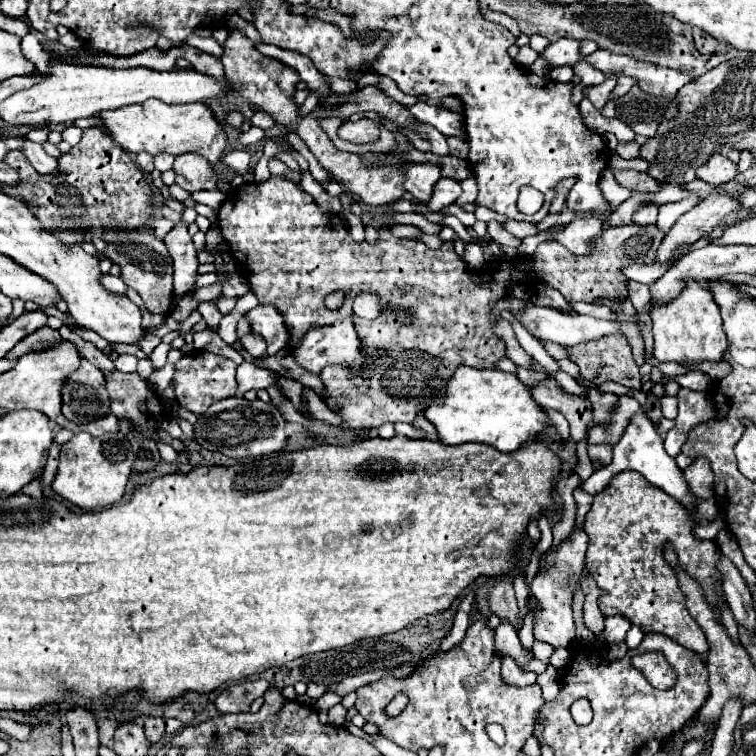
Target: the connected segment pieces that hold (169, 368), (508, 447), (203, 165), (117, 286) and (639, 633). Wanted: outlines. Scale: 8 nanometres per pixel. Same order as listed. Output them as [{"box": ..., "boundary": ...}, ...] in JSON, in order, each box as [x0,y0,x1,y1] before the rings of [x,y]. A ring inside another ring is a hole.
[{"box":[147,363,175,393],"boundary":[[[167,363],[162,369],[154,371],[147,379],[147,383],[155,392],[161,393],[168,384],[171,383],[173,375],[175,373],[174,364]]]},{"box":[423,366,547,452],"boundary":[[[459,366],[449,382],[441,386],[439,392],[433,392],[433,402],[423,414],[435,426],[439,442],[443,444],[457,446],[465,442],[481,442],[495,446],[501,452],[515,452],[531,434],[541,434],[547,428],[543,422],[547,414],[515,374],[469,366]]]},{"box":[173,154,217,192],"boundary":[[[181,154],[175,158],[173,170],[177,184],[187,192],[217,188],[217,174],[201,154]]]},{"box":[101,276,125,294],"boundary":[[[101,276],[101,282],[103,286],[109,290],[109,292],[115,292],[115,294],[125,294],[125,282],[119,278],[119,276]]]},{"box":[625,625,644,649],"boundary":[[[632,625],[625,637],[625,644],[628,649],[637,648],[644,637],[643,631],[636,625]]]}]

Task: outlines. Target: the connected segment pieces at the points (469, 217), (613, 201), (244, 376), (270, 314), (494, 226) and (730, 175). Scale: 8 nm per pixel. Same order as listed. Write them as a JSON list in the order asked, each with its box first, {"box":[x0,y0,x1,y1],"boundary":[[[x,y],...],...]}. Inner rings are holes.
[{"box":[443,204,477,226],"boundary":[[[453,204],[453,206],[447,206],[445,210],[443,210],[445,214],[453,214],[453,216],[457,216],[465,226],[473,226],[475,222],[477,222],[477,218],[475,218],[475,214],[469,214],[469,212],[465,212],[463,208],[459,208],[457,204]]]},{"box":[599,170,631,208],"boundary":[[[605,170],[605,172],[601,174],[599,190],[601,190],[601,194],[603,194],[605,202],[607,202],[607,204],[611,204],[613,208],[617,208],[623,200],[627,200],[627,198],[631,196],[631,192],[629,192],[629,190],[625,190],[623,186],[619,186],[619,184],[617,184],[615,176],[611,174],[611,170]]]},{"box":[237,362,273,396],"boundary":[[[243,362],[237,368],[237,396],[243,396],[247,390],[267,388],[273,382],[273,372]]]},{"box":[245,304,289,356],"boundary":[[[259,304],[251,312],[247,312],[245,318],[253,326],[253,330],[267,340],[267,354],[269,356],[275,356],[283,348],[287,348],[289,334],[287,334],[283,316],[279,314],[279,310],[275,310],[275,306]]]},{"box":[487,220,521,248],"boundary":[[[491,220],[491,222],[487,222],[487,234],[489,234],[489,238],[491,240],[495,240],[497,244],[501,244],[501,246],[511,246],[511,248],[519,248],[519,244],[521,244],[521,240],[519,238],[515,238],[515,236],[511,236],[499,222],[495,222],[495,220]]]},{"box":[695,152,737,186],"boundary":[[[715,152],[715,154],[711,154],[709,162],[705,162],[703,166],[697,168],[695,174],[697,174],[697,178],[701,178],[703,182],[717,186],[717,184],[723,184],[723,182],[733,180],[735,174],[737,174],[737,166],[735,166],[727,156]]]}]

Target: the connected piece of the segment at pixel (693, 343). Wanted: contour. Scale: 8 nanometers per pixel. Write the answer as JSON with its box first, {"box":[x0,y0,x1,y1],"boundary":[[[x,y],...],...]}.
{"box":[651,278,727,362],"boundary":[[[687,278],[685,288],[679,292],[677,298],[667,304],[655,304],[651,308],[651,318],[655,334],[655,358],[661,362],[719,362],[723,352],[727,350],[727,338],[723,332],[719,306],[715,304],[707,286],[703,286],[699,280]]]}

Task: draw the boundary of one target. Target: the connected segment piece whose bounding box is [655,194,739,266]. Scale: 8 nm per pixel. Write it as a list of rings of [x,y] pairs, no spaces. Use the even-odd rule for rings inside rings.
[[[711,194],[705,200],[701,200],[701,204],[697,204],[693,210],[683,214],[673,224],[673,228],[665,234],[655,254],[655,262],[673,266],[681,258],[683,250],[691,248],[699,238],[709,234],[715,228],[715,224],[737,206],[739,200],[731,196]]]

